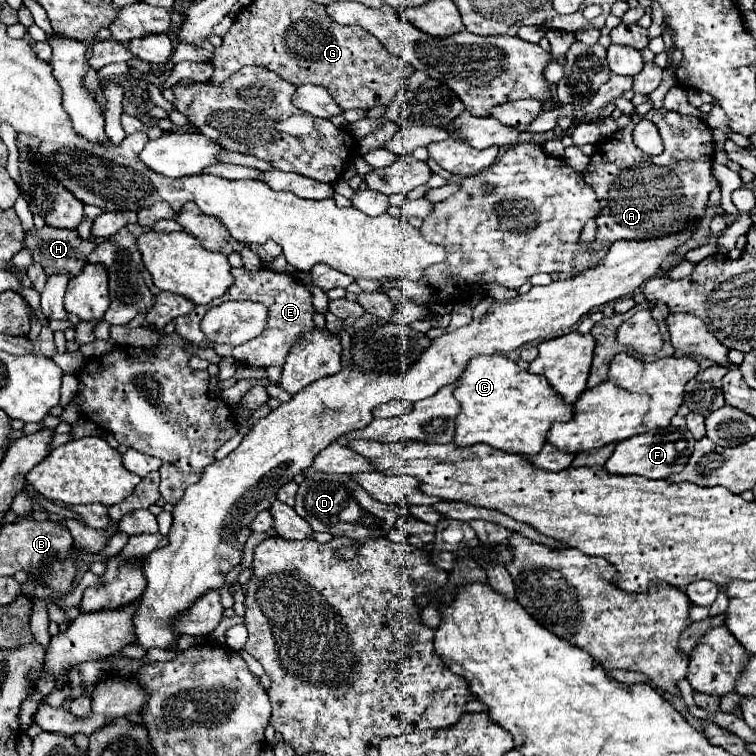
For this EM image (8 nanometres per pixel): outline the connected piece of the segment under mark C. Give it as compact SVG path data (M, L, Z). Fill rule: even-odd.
M480 355L474 357L464 373L460 375L460 385L454 391L456 399L462 403L462 413L456 419L456 437L454 443L460 447L486 443L490 447L514 453L514 455L536 455L544 443L546 435L554 421L570 421L574 417L574 407L564 403L564 399L546 383L546 377L532 375L520 369L512 359L506 355Z

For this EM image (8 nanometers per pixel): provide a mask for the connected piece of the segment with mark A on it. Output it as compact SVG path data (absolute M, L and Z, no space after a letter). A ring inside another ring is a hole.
M652 109L646 115L646 119L650 119L658 127L660 137L664 141L664 151L660 155L648 157L646 165L642 167L642 151L632 143L632 131L634 131L634 125L638 123L638 117L632 115L632 121L624 129L614 131L612 135L604 137L596 145L590 157L590 163L584 171L584 181L594 189L602 205L602 211L596 217L596 223L600 225L600 229L596 231L596 241L612 243L618 239L650 239L650 237L670 235L674 233L674 229L678 231L680 227L684 227L692 215L696 217L704 215L708 207L708 195L718 185L712 175L714 139L712 139L708 125L702 119L694 115L680 115L668 109L660 109L660 111ZM602 219L608 221L608 229L602 229Z

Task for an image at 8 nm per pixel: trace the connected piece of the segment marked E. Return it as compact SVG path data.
M244 267L232 269L230 271L234 277L234 285L226 291L226 295L222 297L226 299L252 299L252 301L260 301L270 309L270 319L268 325L264 329L264 333L260 337L256 337L254 341L248 341L244 345L232 347L232 345L216 345L214 351L220 357L232 357L242 365L258 365L258 367L272 367L272 365L284 365L284 357L288 355L290 347L298 341L298 337L306 331L314 329L314 321L312 315L314 305L312 305L312 295L308 293L308 289L292 275L288 273L276 273L268 267L260 267L258 271L246 271Z

